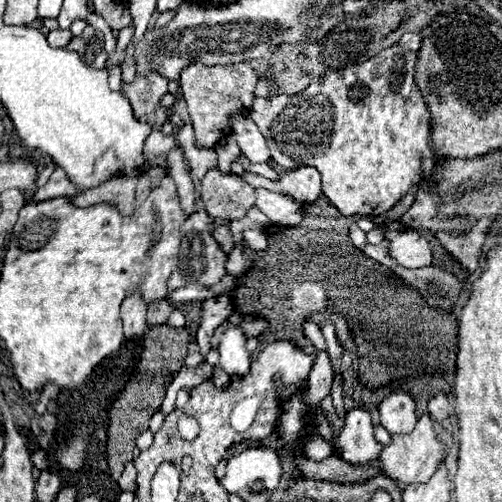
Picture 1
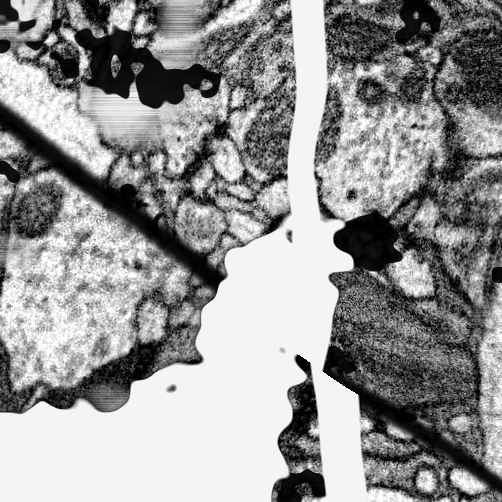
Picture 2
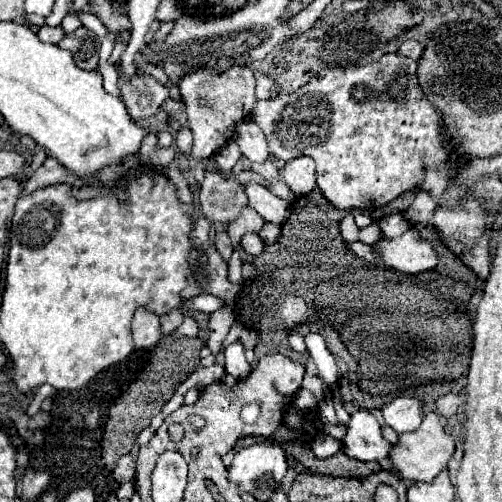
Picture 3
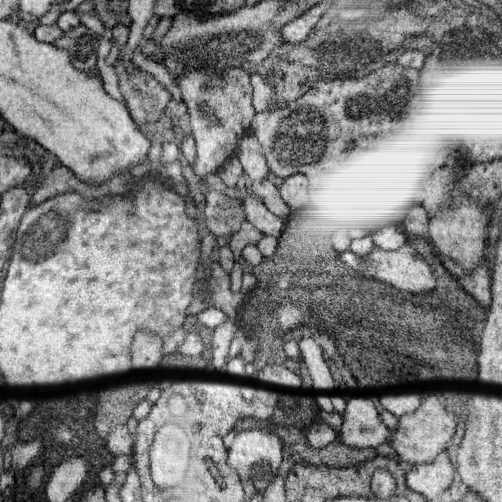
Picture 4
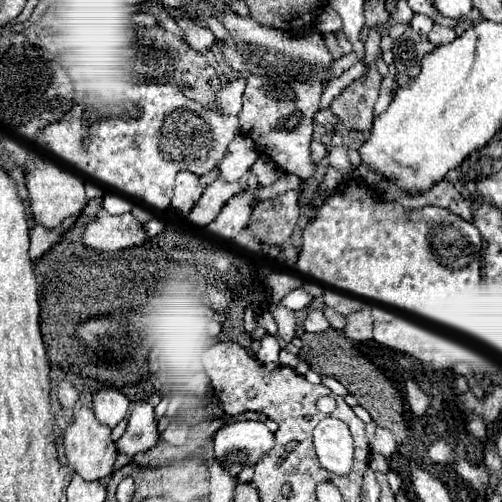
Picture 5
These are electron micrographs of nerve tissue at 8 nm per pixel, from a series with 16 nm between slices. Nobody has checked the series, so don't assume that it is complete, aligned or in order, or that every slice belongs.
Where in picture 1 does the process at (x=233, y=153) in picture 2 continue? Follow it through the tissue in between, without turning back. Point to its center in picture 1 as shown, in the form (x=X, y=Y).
(x=248, y=134)

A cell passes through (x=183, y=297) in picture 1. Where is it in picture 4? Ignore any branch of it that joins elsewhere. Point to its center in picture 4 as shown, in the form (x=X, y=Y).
(x=212, y=317)

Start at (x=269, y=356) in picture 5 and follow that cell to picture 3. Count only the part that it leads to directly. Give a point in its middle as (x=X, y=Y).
(x=235, y=354)

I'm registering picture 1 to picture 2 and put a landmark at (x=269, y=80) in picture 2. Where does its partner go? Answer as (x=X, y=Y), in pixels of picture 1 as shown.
(x=294, y=81)

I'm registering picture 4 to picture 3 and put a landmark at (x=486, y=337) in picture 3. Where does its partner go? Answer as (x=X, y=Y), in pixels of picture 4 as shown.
(x=490, y=369)

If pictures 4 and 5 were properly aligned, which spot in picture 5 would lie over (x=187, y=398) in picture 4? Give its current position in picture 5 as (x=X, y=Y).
(x=316, y=398)

